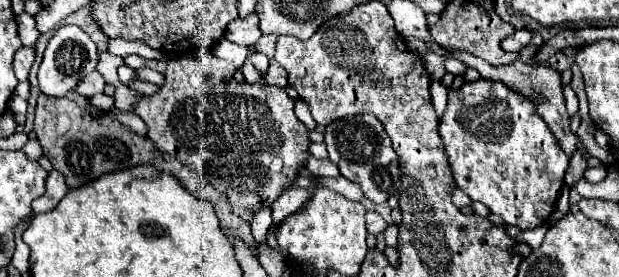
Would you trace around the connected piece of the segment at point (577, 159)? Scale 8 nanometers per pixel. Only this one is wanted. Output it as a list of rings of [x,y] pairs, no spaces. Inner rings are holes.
[[[576,153],[572,159],[570,159],[570,165],[568,165],[568,171],[566,171],[566,185],[572,189],[580,179],[584,179],[584,171],[586,171],[586,157],[582,153]]]

